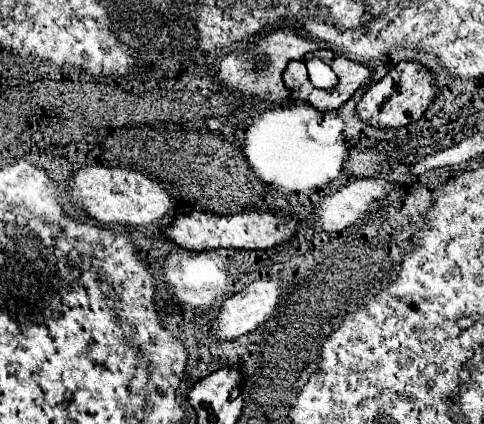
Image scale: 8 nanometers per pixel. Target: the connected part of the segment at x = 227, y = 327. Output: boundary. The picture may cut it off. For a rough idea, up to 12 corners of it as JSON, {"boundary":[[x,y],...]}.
{"boundary":[[282,280],[248,284],[222,304],[208,334],[232,342],[272,316]]}

